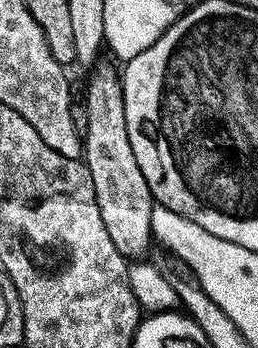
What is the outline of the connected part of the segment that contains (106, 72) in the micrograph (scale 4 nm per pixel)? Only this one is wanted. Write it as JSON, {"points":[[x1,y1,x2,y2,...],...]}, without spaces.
{"points":[[98,65,92,71,94,74,89,82,83,160,93,176,98,208,113,244,117,245,124,258,139,260,147,256,154,243,152,214,157,203,133,153,133,144,129,141,122,77,117,68,103,65]]}

